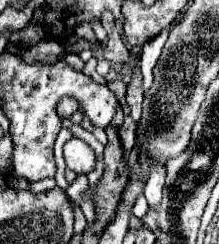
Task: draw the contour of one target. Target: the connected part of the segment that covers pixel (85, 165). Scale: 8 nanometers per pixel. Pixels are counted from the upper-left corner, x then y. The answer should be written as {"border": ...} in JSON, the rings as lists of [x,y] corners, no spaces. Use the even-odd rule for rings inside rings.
{"border":[[[72,137],[65,145],[64,150],[66,167],[72,169],[74,173],[88,173],[94,169],[96,165],[96,157],[94,157],[94,151],[92,147],[78,139],[78,137]]]}

